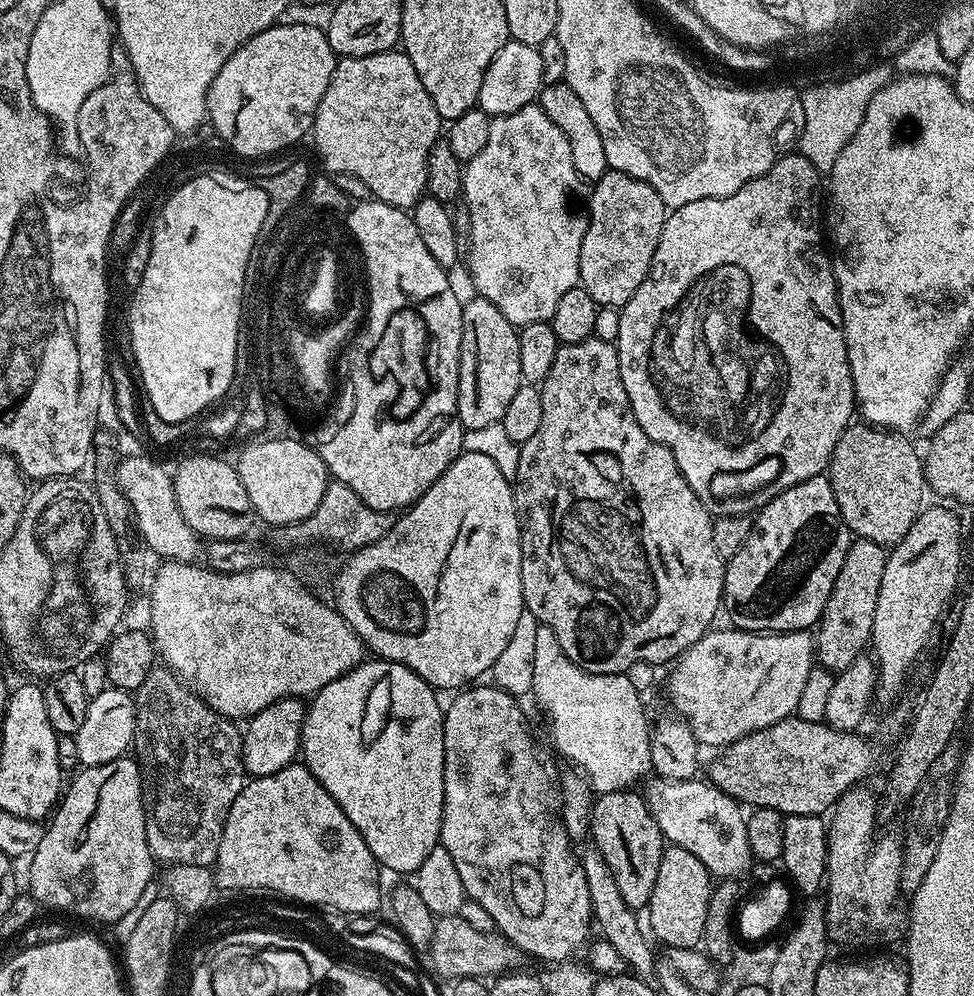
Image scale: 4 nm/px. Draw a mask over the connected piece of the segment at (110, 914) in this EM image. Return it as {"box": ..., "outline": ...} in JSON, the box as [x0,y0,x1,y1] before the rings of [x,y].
{"box":[27,755,154,926],"outline":[[[127,755],[102,766],[81,767],[76,774],[72,785],[63,789],[62,799],[47,821],[42,842],[38,842],[38,850],[31,854],[27,891],[35,898],[37,905],[44,907],[45,904],[56,912],[69,912],[84,920],[97,920],[100,924],[115,926],[118,918],[138,903],[142,890],[146,890],[146,886],[154,880],[154,857],[146,842],[144,778],[139,763]]]}

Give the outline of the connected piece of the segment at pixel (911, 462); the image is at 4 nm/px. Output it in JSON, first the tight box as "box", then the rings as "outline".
{"box":[826,422,926,546],"outline":[[[863,422],[853,423],[844,431],[842,438],[838,438],[838,446],[834,446],[834,454],[832,461],[828,463],[826,475],[834,490],[838,510],[853,537],[891,546],[902,542],[902,538],[906,538],[906,530],[910,530],[910,526],[914,526],[919,518],[926,504],[924,462],[921,453],[916,453],[915,446],[908,439],[907,435],[874,428]]]}

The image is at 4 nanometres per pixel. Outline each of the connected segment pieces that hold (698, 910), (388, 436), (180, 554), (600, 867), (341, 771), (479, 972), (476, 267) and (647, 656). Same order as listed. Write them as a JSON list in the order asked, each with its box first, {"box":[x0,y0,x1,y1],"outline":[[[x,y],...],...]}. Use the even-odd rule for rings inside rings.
[{"box":[646,846,714,949],"outline":[[[675,846],[665,847],[662,862],[658,866],[658,878],[654,878],[654,890],[648,899],[646,915],[647,927],[652,927],[651,935],[664,943],[665,949],[696,948],[703,941],[703,926],[706,925],[706,912],[714,887],[712,873],[690,854]]]},{"box":[318,199,465,513],"outline":[[[378,199],[362,200],[353,203],[348,209],[348,228],[354,237],[359,249],[363,252],[368,268],[372,268],[372,312],[366,322],[364,336],[359,336],[357,344],[350,350],[350,372],[346,375],[347,382],[352,383],[352,413],[348,416],[348,421],[333,434],[329,440],[324,440],[318,444],[318,451],[322,462],[328,468],[328,475],[331,479],[342,482],[366,502],[379,512],[399,513],[407,510],[438,482],[438,478],[456,461],[464,447],[465,429],[460,425],[458,418],[458,382],[460,381],[460,347],[462,346],[462,314],[464,304],[456,297],[456,292],[452,289],[452,284],[448,281],[449,273],[438,262],[434,262],[434,254],[426,250],[426,242],[418,234],[418,226],[412,221],[411,215],[403,208],[395,208],[384,201]]]},{"box":[114,459,202,564],"outline":[[[141,459],[129,460],[127,464],[117,463],[114,470],[116,484],[133,507],[137,530],[151,550],[157,552],[159,559],[178,564],[197,563],[202,556],[201,537],[186,526],[186,518],[182,518],[178,510],[178,502],[174,498],[174,491],[169,488],[167,475],[156,468],[144,466]]]},{"box":[579,846,658,978],"outline":[[[588,846],[585,852],[579,853],[579,857],[582,870],[586,874],[586,886],[590,886],[592,914],[599,935],[608,940],[610,946],[614,946],[614,950],[618,950],[618,954],[622,954],[625,965],[635,975],[641,978],[647,977],[653,971],[658,958],[656,954],[652,954],[652,948],[648,945],[649,937],[646,935],[645,929],[642,924],[642,929],[640,929],[640,924],[636,921],[637,913],[630,906],[626,906],[622,894],[618,891],[618,882],[614,882],[602,854],[595,846]]]},{"box":[300,658,445,874],"outline":[[[379,658],[365,659],[358,667],[351,668],[342,678],[334,678],[330,686],[322,686],[322,690],[311,697],[304,713],[304,722],[300,725],[300,750],[304,767],[330,790],[330,798],[342,806],[346,818],[362,834],[366,846],[370,846],[370,854],[380,863],[381,869],[392,872],[408,872],[415,874],[418,866],[440,844],[440,831],[442,830],[442,818],[444,817],[444,713],[445,709],[440,708],[440,700],[437,689],[432,688],[414,670],[406,666],[396,664],[392,660],[381,660]]]},{"box":[428,914,520,980],"outline":[[[459,914],[439,917],[428,949],[433,968],[449,980],[492,978],[509,971],[520,959],[519,949],[497,933],[474,930]]]},{"box":[462,102,588,326],"outline":[[[533,102],[522,106],[520,110],[505,116],[497,116],[490,126],[490,139],[486,141],[486,146],[479,152],[478,158],[467,161],[463,165],[464,186],[462,189],[463,203],[468,205],[470,210],[470,242],[469,250],[466,255],[466,264],[468,261],[468,272],[472,275],[472,284],[476,287],[475,291],[479,295],[485,296],[512,324],[523,326],[533,324],[534,322],[551,321],[555,308],[558,307],[558,301],[565,296],[566,290],[577,287],[580,284],[580,251],[582,250],[582,238],[588,229],[588,210],[585,201],[580,201],[580,191],[585,191],[585,181],[580,179],[578,173],[574,170],[574,158],[570,154],[570,142],[566,142],[566,134],[554,126],[540,108],[539,103]]]},{"box":[514,334,726,674],"outline":[[[593,334],[589,340],[577,344],[561,344],[554,358],[554,366],[550,366],[550,374],[546,374],[539,389],[542,394],[542,423],[530,437],[530,442],[520,445],[521,456],[514,477],[522,546],[522,598],[527,615],[549,627],[566,658],[590,674],[627,673],[634,662],[663,666],[667,660],[675,661],[710,631],[715,625],[712,623],[715,622],[716,615],[721,615],[722,612],[726,560],[719,556],[717,547],[714,546],[713,513],[700,501],[698,494],[690,490],[690,482],[686,482],[682,470],[678,470],[674,454],[670,454],[666,446],[654,442],[654,438],[650,438],[646,430],[638,426],[638,418],[634,418],[634,410],[626,394],[626,386],[622,386],[616,345],[611,339],[599,340],[599,335]]]}]

